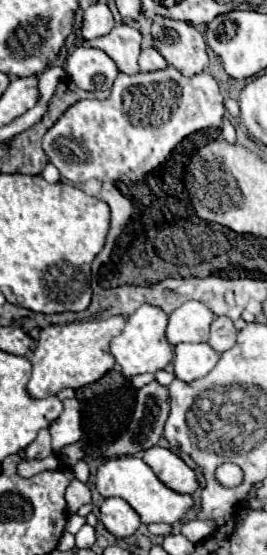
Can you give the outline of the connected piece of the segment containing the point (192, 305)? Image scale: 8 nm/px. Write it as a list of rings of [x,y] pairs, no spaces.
[[[188,301],[170,315],[166,339],[170,345],[204,343],[208,341],[208,329],[212,319],[214,315],[206,305],[198,301]]]

